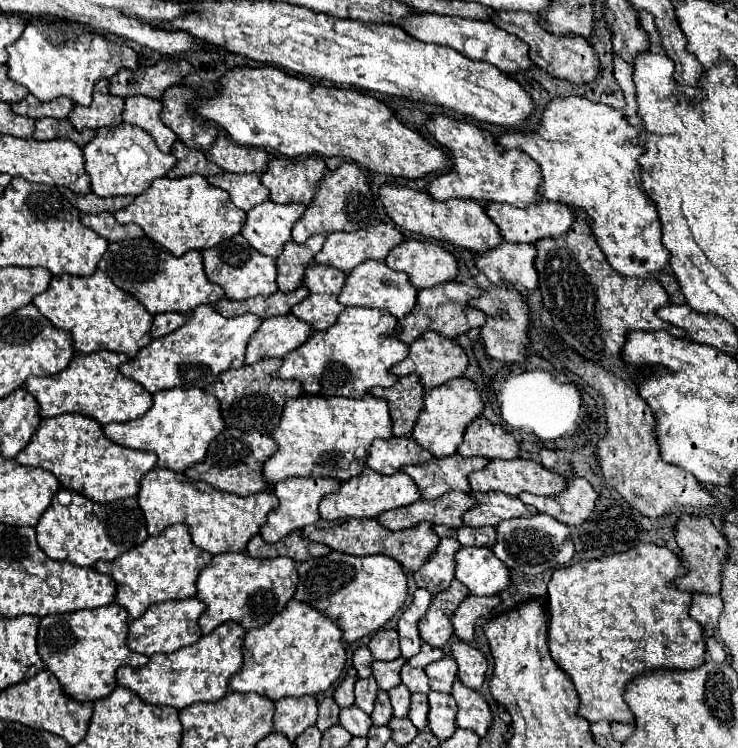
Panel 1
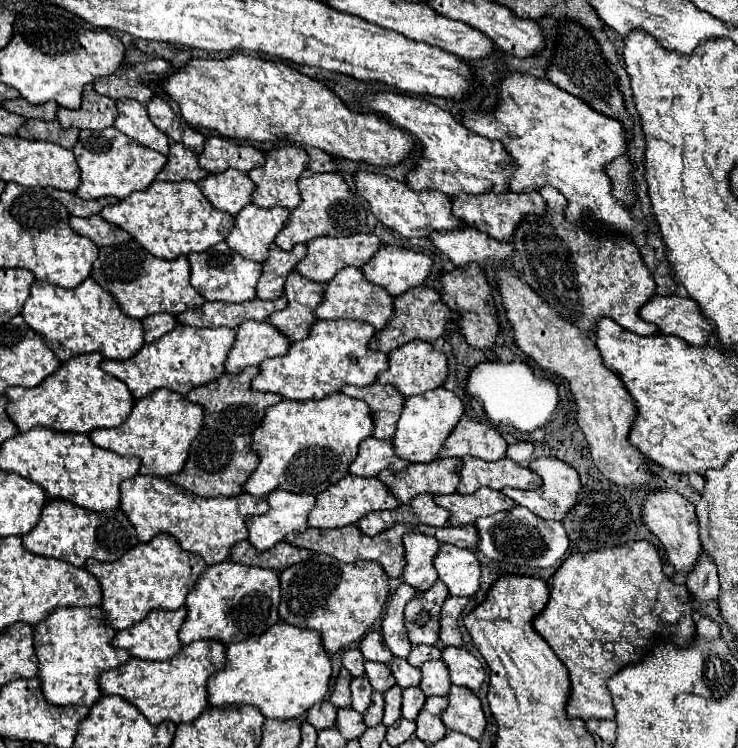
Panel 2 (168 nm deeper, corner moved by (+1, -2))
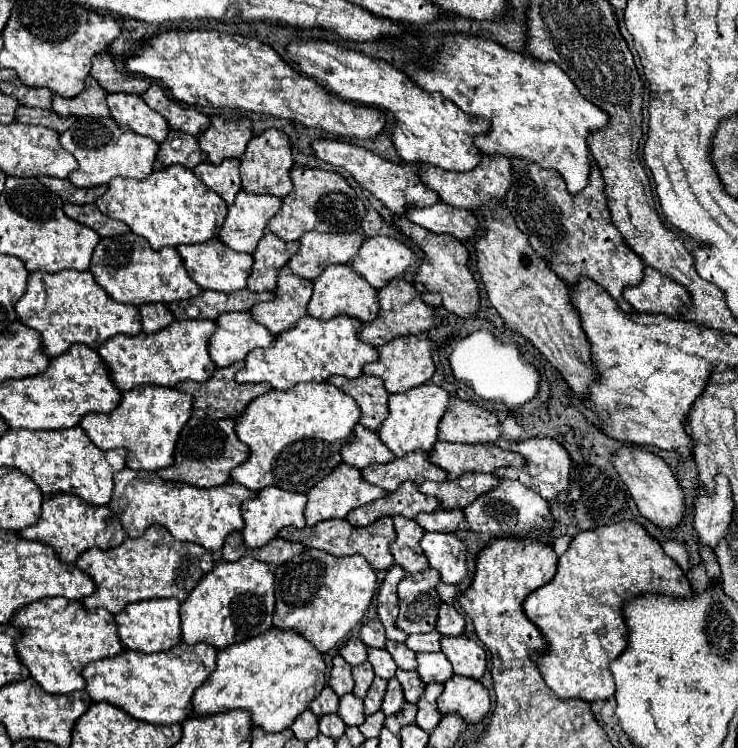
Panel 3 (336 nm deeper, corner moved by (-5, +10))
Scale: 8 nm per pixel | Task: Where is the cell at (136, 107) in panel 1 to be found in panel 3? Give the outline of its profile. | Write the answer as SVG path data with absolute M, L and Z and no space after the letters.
M113 92L107 94L107 104L111 110L111 118L121 128L129 128L141 136L149 136L157 144L161 144L161 140L165 140L165 136L169 134L167 120L159 112L151 110L137 94Z

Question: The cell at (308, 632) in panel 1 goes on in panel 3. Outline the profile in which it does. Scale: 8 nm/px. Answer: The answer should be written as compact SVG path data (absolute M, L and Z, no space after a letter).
M273 632L233 644L217 654L217 670L197 688L191 704L193 716L211 716L227 710L247 710L253 726L265 732L283 732L309 708L325 686L323 654L297 632Z

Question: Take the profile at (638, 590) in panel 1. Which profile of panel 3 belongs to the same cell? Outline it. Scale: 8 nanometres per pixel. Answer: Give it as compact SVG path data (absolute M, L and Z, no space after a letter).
M617 522L595 530L579 532L567 552L559 556L555 578L531 592L523 602L525 616L537 624L541 636L549 642L547 652L533 654L543 680L559 698L581 698L587 702L607 700L615 694L615 682L609 672L611 660L615 660L627 646L627 628L623 622L623 602L645 592L659 592L671 596L691 596L691 586L681 568L663 552L657 540L653 540L645 528L637 522Z

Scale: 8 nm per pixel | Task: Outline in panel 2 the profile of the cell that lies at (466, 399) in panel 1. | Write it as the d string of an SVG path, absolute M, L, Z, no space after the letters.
M435 388L435 390L429 390L425 394L417 394L417 396L407 398L403 414L397 422L395 438L391 440L395 444L397 456L401 456L409 462L431 462L431 460L435 460L439 456L439 450L443 448L445 440L455 430L457 422L461 420L463 412L465 412L463 400L447 388Z

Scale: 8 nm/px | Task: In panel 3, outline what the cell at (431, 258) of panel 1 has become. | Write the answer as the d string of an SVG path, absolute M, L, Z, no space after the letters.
M389 236L365 238L349 266L373 288L383 288L389 280L401 276L407 266L417 262L417 254L403 242Z

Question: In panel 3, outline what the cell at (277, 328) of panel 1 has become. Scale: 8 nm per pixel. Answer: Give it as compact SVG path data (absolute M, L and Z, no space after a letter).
M225 312L215 324L217 328L209 338L207 348L211 360L219 368L243 360L253 348L265 348L275 340L269 330L253 322L249 312Z

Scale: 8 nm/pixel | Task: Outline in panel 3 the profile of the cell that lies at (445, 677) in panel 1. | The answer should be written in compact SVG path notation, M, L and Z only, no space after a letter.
M443 652L437 654L417 654L417 672L425 684L429 682L445 682L453 676L451 664Z

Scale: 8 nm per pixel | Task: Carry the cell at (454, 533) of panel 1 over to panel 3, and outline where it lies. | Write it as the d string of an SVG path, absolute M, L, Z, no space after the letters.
M461 508L435 510L431 514L419 514L415 518L415 522L427 532L455 532L461 520L465 520Z

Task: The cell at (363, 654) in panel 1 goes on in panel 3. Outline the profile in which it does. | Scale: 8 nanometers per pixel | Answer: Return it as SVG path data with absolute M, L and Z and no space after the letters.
M351 636L345 642L345 646L341 646L339 654L345 658L345 662L349 662L351 666L357 666L367 660L367 646L361 642L359 636Z

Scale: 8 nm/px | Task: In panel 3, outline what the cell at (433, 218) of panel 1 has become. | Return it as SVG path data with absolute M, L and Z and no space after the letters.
M311 140L311 150L323 162L327 162L335 168L347 170L365 190L369 190L375 198L379 198L395 214L405 214L403 208L433 206L439 200L439 196L433 190L429 190L429 188L425 188L425 184L421 184L421 180L417 176L417 166L413 166L413 164L401 166L401 164L387 162L381 156L377 156L365 148L343 142L343 140Z

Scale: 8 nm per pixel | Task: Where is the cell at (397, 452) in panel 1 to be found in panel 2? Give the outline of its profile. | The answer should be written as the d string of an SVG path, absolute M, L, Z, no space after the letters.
M369 436L359 446L359 454L351 462L349 470L355 476L377 476L385 468L403 470L409 464L411 462L407 462L407 460L403 460L395 454L395 448L393 448L391 440L379 440L379 438Z

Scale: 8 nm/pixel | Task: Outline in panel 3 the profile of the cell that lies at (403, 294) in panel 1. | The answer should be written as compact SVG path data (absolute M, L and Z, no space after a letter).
M327 266L313 282L313 296L309 300L307 314L319 320L351 316L367 324L369 320L373 320L373 316L377 316L377 290L369 288L369 284L365 284L365 280L361 280L361 276L357 276L349 266Z

